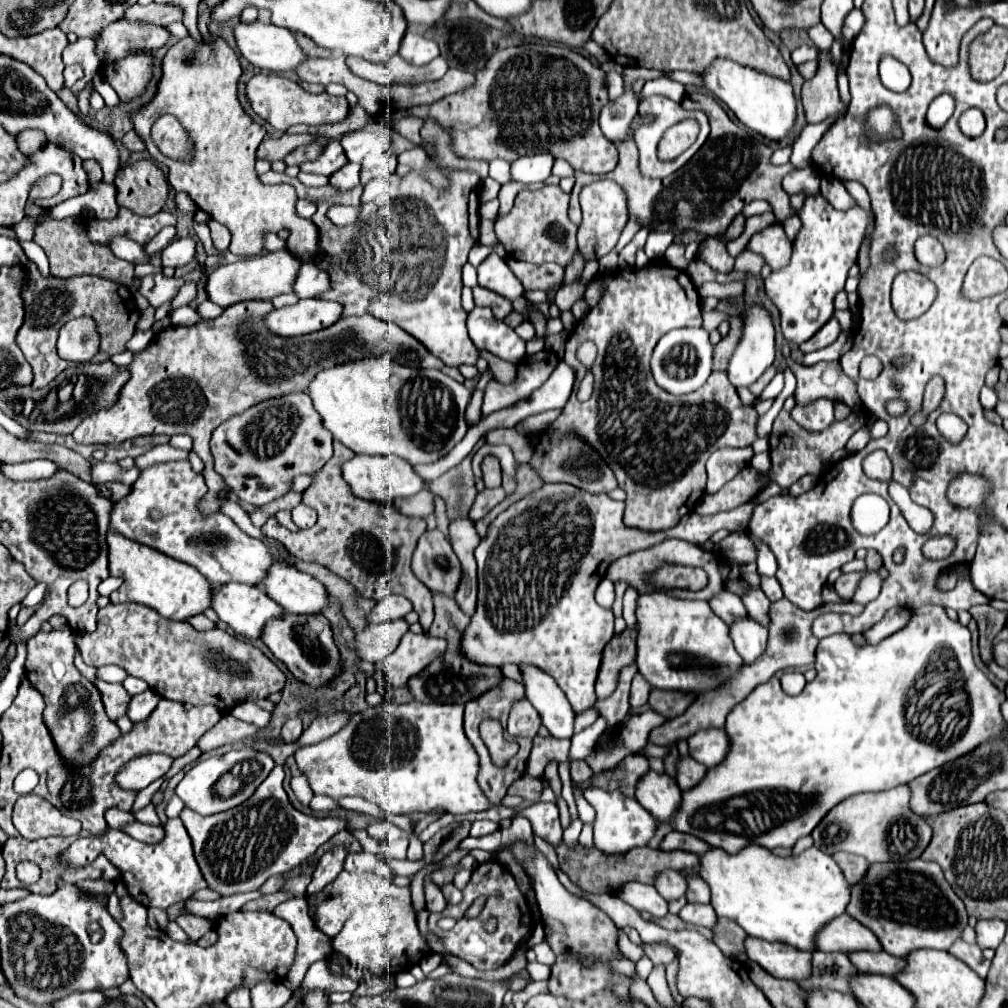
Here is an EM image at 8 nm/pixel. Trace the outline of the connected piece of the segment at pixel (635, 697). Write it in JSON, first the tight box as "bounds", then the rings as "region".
{"bounds":[630,673,652,707],"region":[[[636,673],[632,679],[632,691],[630,691],[630,705],[640,707],[648,701],[648,695],[652,691],[652,685],[644,679],[644,675]]]}

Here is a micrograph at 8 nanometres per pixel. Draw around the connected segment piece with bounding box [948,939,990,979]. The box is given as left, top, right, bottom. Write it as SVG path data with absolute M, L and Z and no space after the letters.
M956 939L956 943L948 949L948 953L952 953L954 957L962 959L972 971L976 971L982 979L986 979L986 973L990 969L990 961L986 961L982 957L982 949L976 945L968 945L962 939Z

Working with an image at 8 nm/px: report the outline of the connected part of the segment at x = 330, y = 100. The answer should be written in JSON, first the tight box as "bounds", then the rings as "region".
{"bounds":[246,75,348,131],"region":[[[254,75],[246,85],[246,95],[254,107],[254,111],[268,121],[274,129],[286,131],[292,125],[322,125],[322,123],[340,123],[348,117],[348,101],[346,97],[334,97],[324,93],[308,93],[298,83],[288,77],[278,75]]]}

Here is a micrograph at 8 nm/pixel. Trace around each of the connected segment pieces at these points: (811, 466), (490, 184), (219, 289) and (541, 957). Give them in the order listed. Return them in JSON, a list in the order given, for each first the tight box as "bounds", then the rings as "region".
[{"bounds":[764,409,866,489],"region":[[[784,409],[778,413],[776,421],[774,421],[774,429],[768,437],[770,441],[770,471],[764,475],[770,483],[778,483],[782,489],[788,489],[792,483],[796,483],[802,475],[820,475],[820,467],[824,461],[830,461],[832,453],[838,449],[844,449],[844,445],[848,443],[848,439],[866,423],[862,413],[852,413],[842,421],[834,421],[832,427],[826,427],[820,433],[812,433],[802,429],[792,417],[790,413],[786,413]]]},{"bounds":[479,177,500,203],"region":[[[487,177],[482,181],[482,187],[481,183],[479,186],[479,198],[481,203],[486,203],[492,199],[495,199],[497,197],[497,193],[500,190],[500,184],[497,183],[494,179],[491,177]]]},{"bounds":[206,251,300,307],"region":[[[288,251],[266,253],[254,259],[240,259],[230,265],[216,267],[208,275],[206,293],[208,293],[208,299],[220,307],[230,307],[238,301],[248,301],[248,299],[272,299],[276,295],[292,291],[296,267],[300,267],[300,261]]]},{"bounds":[534,943,554,965],"region":[[[538,943],[534,947],[534,953],[536,953],[536,961],[542,963],[542,965],[552,965],[554,963],[554,955],[552,955],[552,949],[548,947],[548,943]]]}]

